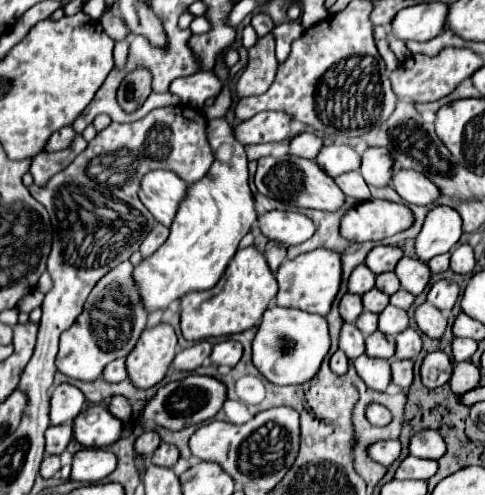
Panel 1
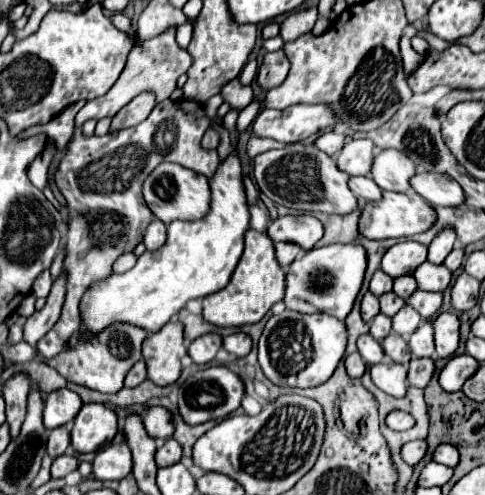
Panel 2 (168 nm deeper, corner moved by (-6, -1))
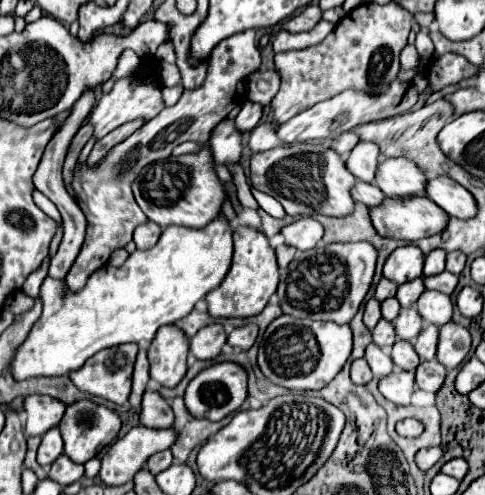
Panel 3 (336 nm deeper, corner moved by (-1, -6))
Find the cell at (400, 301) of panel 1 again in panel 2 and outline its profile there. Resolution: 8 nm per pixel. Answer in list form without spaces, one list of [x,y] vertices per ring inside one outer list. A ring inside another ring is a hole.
[[[420,289],[414,291],[406,301],[406,305],[416,309],[422,315],[422,319],[432,317],[440,309],[440,303],[442,303],[442,293],[430,293],[430,291],[420,291]]]

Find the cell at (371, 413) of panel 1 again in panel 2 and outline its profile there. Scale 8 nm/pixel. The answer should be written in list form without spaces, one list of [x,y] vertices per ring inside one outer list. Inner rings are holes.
[[[392,411],[386,417],[386,425],[394,431],[406,431],[414,425],[414,417],[410,413],[404,413],[404,411]]]

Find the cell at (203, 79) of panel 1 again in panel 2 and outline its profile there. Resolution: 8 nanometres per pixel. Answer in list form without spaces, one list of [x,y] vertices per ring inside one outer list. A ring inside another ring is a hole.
[[[232,79],[232,83],[224,83],[220,95],[226,103],[230,103],[236,109],[244,109],[252,103],[252,89],[248,85],[242,85],[238,79]]]

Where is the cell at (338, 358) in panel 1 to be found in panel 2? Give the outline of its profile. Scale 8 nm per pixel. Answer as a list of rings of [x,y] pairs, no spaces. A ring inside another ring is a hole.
[[[358,353],[348,355],[346,361],[344,361],[344,365],[346,365],[346,371],[348,371],[350,377],[362,377],[362,373],[366,371],[366,363],[362,361],[362,357]]]

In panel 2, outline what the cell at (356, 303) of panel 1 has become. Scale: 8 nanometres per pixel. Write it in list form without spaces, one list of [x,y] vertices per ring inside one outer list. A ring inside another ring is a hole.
[[[366,293],[364,299],[362,299],[362,303],[360,303],[360,311],[362,311],[362,319],[364,319],[366,323],[372,321],[372,317],[374,317],[376,313],[380,313],[378,297],[372,295],[372,293]]]

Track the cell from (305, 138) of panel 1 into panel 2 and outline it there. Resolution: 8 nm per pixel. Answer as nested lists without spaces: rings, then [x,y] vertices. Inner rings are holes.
[[[330,131],[330,133],[320,135],[320,137],[314,141],[314,145],[316,145],[320,151],[324,151],[326,155],[334,157],[334,155],[340,153],[340,149],[342,149],[342,145],[344,145],[344,135]]]

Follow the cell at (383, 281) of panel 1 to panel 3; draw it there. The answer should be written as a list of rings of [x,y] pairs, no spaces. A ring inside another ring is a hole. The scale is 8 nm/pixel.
[[[419,276],[419,278],[415,278],[415,280],[409,280],[409,282],[405,282],[403,286],[399,286],[399,290],[397,290],[397,300],[399,300],[399,304],[403,306],[403,308],[411,308],[411,306],[415,306],[415,302],[419,300],[419,296],[425,292],[425,284],[423,284],[423,276]]]

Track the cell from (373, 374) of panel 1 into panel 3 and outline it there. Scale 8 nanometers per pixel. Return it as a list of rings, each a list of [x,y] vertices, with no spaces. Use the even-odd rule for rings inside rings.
[[[399,370],[379,382],[379,392],[395,404],[411,404],[411,394],[415,392],[415,372]]]

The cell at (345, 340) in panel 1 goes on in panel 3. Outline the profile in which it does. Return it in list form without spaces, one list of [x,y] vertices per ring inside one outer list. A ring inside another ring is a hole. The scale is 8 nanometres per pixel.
[[[369,344],[367,346],[365,360],[369,362],[375,378],[383,378],[383,376],[389,376],[393,372],[393,360],[391,360],[391,356],[387,352],[383,352],[377,344]]]

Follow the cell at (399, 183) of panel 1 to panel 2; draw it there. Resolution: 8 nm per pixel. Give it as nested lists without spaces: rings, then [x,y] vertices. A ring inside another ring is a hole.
[[[416,173],[410,179],[412,189],[430,205],[450,205],[456,207],[464,201],[464,191],[462,187],[452,181],[448,175],[440,173]]]

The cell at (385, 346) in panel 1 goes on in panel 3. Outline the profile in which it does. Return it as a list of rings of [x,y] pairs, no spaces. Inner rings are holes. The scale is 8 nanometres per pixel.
[[[395,342],[395,346],[391,348],[391,358],[401,370],[415,370],[419,366],[419,354],[415,352],[411,342]]]

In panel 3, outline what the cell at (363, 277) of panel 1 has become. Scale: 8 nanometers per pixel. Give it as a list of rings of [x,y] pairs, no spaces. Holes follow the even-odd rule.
[[[381,278],[381,282],[377,284],[377,290],[375,290],[375,298],[379,300],[379,302],[383,302],[383,300],[387,300],[387,298],[393,298],[395,294],[397,294],[397,284],[395,282],[391,282],[391,280],[387,280],[387,278]]]

